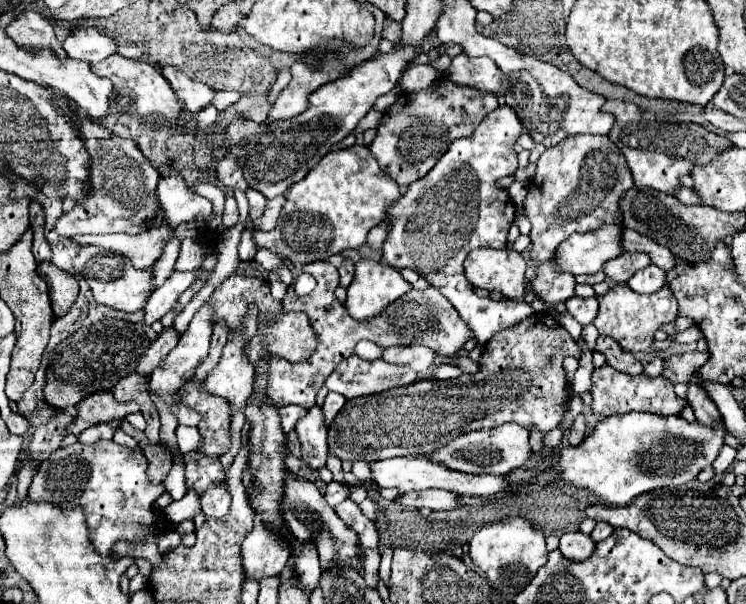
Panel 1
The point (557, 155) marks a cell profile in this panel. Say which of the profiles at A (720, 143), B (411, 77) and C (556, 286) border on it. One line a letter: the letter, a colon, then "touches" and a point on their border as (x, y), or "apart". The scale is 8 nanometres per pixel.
A: touches (623, 156)
B: apart
C: touches (544, 260)

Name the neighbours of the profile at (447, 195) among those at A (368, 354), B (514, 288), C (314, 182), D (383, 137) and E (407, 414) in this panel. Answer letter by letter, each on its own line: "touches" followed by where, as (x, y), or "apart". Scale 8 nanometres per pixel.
A: apart
B: touches (467, 256)
C: touches (389, 203)
D: touches (450, 144)
E: touches (507, 327)

